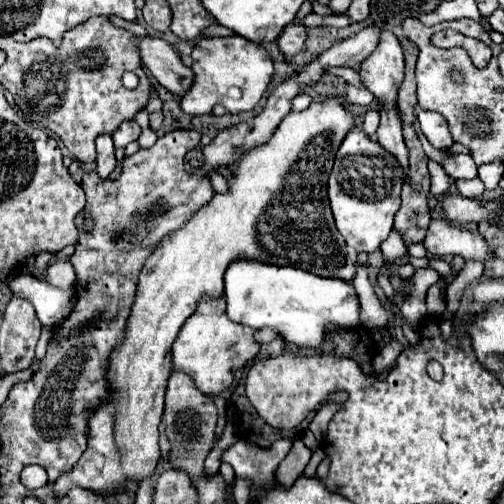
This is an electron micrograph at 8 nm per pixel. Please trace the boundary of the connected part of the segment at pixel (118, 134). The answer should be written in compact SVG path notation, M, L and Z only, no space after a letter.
M134 120L122 122L114 132L112 132L112 140L114 140L114 148L126 148L130 142L134 142L140 136L140 126Z

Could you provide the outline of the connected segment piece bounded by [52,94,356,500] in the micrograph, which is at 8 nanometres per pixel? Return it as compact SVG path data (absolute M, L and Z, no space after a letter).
M328 94L322 98L322 102L310 102L310 106L304 110L304 112L290 112L282 122L280 126L276 128L276 132L272 134L270 142L266 146L258 146L256 150L250 150L248 154L244 154L244 158L236 164L236 178L232 182L228 182L230 190L226 194L214 194L214 198L202 206L196 216L180 230L176 230L174 234L168 234L168 238L164 238L160 242L160 248L154 250L152 258L148 258L148 262L144 264L142 272L140 272L140 280L138 280L138 288L136 288L136 300L134 300L134 306L130 310L130 316L126 320L126 330L124 330L124 338L112 348L112 354L108 358L108 384L110 384L110 398L100 404L98 408L92 410L92 414L88 416L88 448L86 452L82 454L82 458L72 466L72 470L64 472L58 476L58 480L52 484L52 490L54 490L54 498L60 500L62 496L66 496L66 492L74 486L80 486L80 488L86 488L86 490L92 490L100 496L106 496L112 494L116 496L118 492L124 492L128 484L140 484L142 480L150 478L158 466L158 460L160 460L160 448L158 448L158 424L160 424L160 418L162 418L162 410L164 410L164 392L166 392L166 382L170 378L170 372L172 372L172 342L176 340L182 324L196 312L198 308L198 302L208 296L208 298L220 298L224 294L224 274L228 270L228 266L238 260L238 258L248 258L248 260L256 260L256 262L264 262L264 264L276 264L276 266L294 266L294 268L300 268L300 270L308 270L312 274L318 274L318 276L326 276L326 278L344 278L344 280L352 280L354 274L356 274L356 266L350 262L348 254L346 254L346 244L344 244L344 238L338 234L336 226L334 226L334 218L332 218L332 212L330 212L330 204L328 204L328 192L326 192L326 186L328 186L328 176L330 176L330 170L332 170L332 162L334 162L334 156L344 140L344 136L356 126L356 116L352 112L346 110L344 104L340 104L340 98L336 94Z

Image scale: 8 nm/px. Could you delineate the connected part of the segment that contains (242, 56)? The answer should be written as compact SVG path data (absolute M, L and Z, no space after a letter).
M228 36L228 38L202 38L198 40L198 44L194 46L192 50L192 72L194 72L194 84L192 88L184 94L182 98L182 110L186 114L210 114L212 108L216 104L224 106L230 114L238 114L238 112L246 112L246 110L252 110L260 98L264 96L268 84L270 84L270 78L272 78L272 72L274 72L274 64L268 56L268 52L242 38L242 36Z

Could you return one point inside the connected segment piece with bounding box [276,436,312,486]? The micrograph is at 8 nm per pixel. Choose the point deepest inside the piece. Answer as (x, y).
(294, 464)

